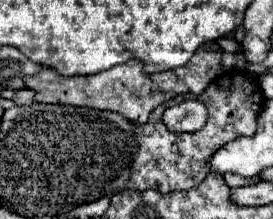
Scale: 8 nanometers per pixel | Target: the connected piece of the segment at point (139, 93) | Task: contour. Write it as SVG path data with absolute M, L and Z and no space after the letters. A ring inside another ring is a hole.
M204 46L190 58L188 64L176 70L166 70L158 74L144 74L142 62L132 58L120 66L114 66L110 70L104 70L100 74L90 74L90 76L60 76L54 68L44 68L40 70L40 74L30 76L24 82L26 82L26 88L36 90L36 102L112 110L122 114L128 120L146 122L150 112L156 106L160 106L162 102L178 94L188 94L188 92L202 94L220 70L222 70L222 50Z

